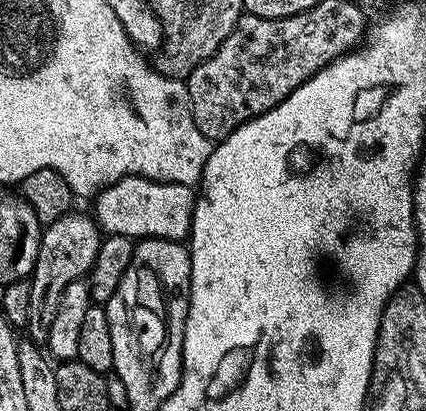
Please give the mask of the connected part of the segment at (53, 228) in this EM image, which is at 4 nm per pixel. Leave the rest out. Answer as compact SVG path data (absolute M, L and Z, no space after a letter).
M77 210L44 225L37 261L33 267L30 286L29 319L27 330L33 340L48 341L55 314L59 314L61 300L76 280L82 279L92 269L103 233L92 215L80 216Z

